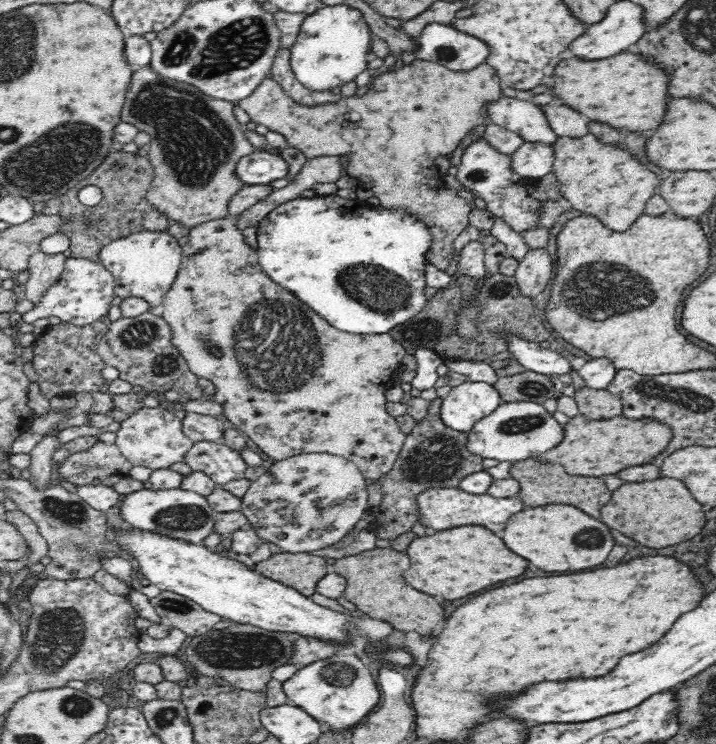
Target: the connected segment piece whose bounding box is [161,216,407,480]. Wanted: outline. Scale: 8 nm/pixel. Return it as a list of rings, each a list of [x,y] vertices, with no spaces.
[[[228,216],[220,220],[204,221],[189,230],[187,242],[182,246],[180,270],[174,284],[168,288],[162,304],[164,312],[162,312],[161,318],[170,326],[172,345],[180,351],[192,373],[199,378],[209,380],[215,386],[213,400],[222,405],[223,415],[236,426],[240,433],[248,438],[251,446],[258,451],[266,453],[275,461],[304,453],[328,453],[343,456],[358,466],[365,479],[380,479],[383,474],[392,470],[407,436],[399,429],[395,417],[387,411],[386,403],[388,401],[384,395],[384,392],[388,392],[388,388],[397,382],[396,374],[402,367],[402,359],[407,352],[396,340],[392,340],[392,336],[388,333],[356,335],[332,328],[322,316],[318,316],[312,308],[308,308],[308,304],[302,304],[296,296],[292,296],[292,292],[280,288],[278,284],[274,284],[268,278],[268,275],[262,271],[258,264],[256,251],[244,243],[242,233],[240,229],[236,229],[234,222],[236,222],[235,216]]]

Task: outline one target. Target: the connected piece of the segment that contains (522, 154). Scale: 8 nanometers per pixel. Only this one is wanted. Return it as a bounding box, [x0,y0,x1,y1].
[510,142,554,180]

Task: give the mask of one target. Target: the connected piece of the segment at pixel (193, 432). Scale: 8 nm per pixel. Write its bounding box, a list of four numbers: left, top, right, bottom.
[183,412,226,442]

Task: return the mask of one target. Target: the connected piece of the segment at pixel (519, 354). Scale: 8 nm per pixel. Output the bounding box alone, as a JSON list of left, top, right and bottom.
[508,337,575,380]

